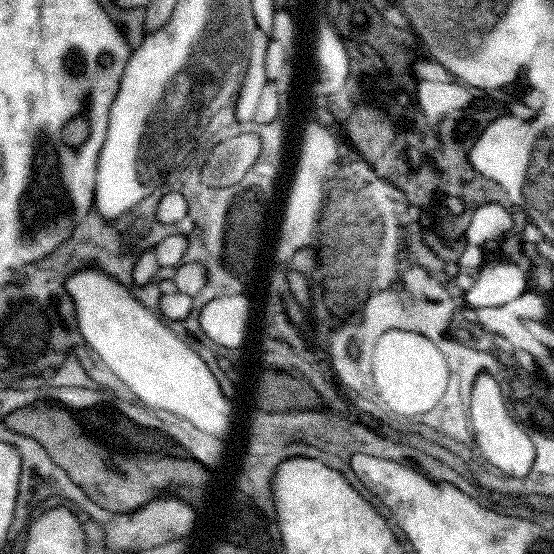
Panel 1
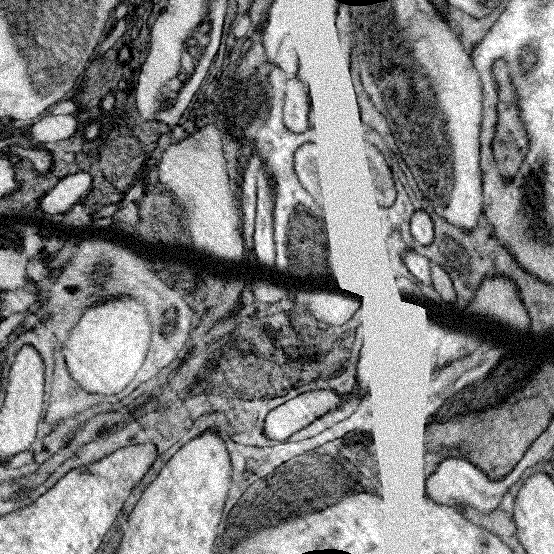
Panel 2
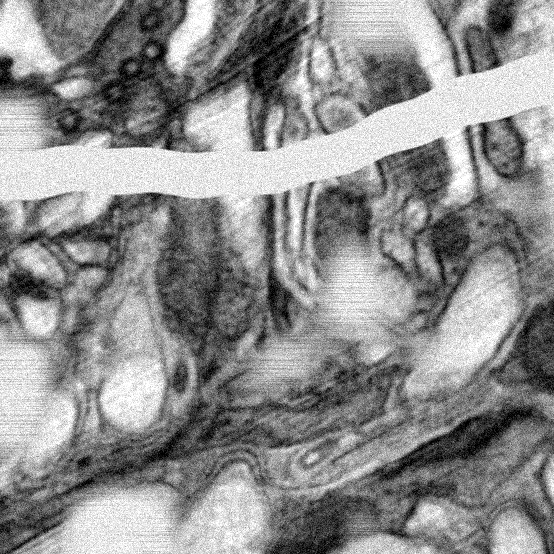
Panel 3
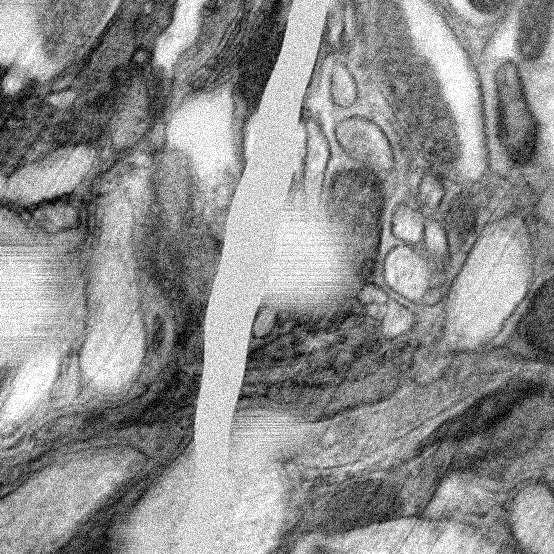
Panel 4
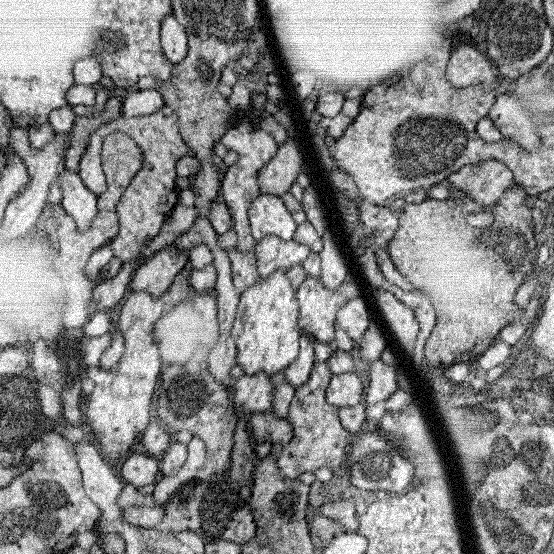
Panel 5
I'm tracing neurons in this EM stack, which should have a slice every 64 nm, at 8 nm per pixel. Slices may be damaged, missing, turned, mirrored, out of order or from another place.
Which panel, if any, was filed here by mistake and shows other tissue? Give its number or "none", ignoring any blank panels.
5

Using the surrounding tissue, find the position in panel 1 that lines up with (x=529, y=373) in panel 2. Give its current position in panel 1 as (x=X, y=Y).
(x=81, y=418)

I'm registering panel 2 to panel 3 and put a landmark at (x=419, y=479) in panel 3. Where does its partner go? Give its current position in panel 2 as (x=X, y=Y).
(x=446, y=433)

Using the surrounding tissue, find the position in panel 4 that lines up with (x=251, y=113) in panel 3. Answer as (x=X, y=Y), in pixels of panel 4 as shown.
(x=233, y=126)

